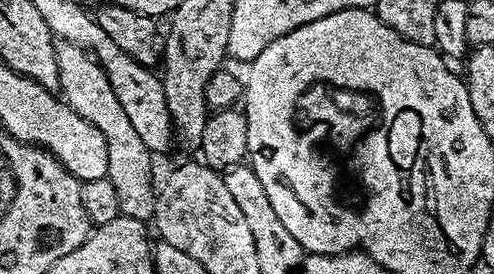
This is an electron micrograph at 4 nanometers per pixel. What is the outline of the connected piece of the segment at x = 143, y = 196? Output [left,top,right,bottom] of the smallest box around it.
[65,68,156,221]

